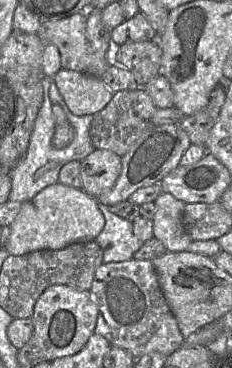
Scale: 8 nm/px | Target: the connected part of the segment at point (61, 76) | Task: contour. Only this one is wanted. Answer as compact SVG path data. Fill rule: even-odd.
M60 69L53 77L69 110L77 116L95 115L110 102L113 92L98 77Z

